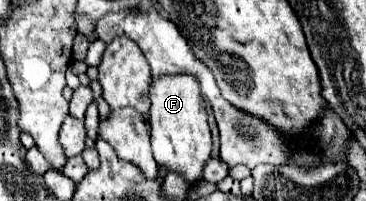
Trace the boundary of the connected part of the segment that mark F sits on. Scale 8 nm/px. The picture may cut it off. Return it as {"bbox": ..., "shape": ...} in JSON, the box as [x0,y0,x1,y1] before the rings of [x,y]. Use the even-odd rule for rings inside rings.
{"bbox":[148,75,212,185],"shape":[[[192,75],[154,79],[150,101],[152,107],[148,111],[148,121],[152,125],[152,151],[158,167],[180,173],[190,185],[202,181],[204,165],[212,153],[212,139],[198,81]]]}

